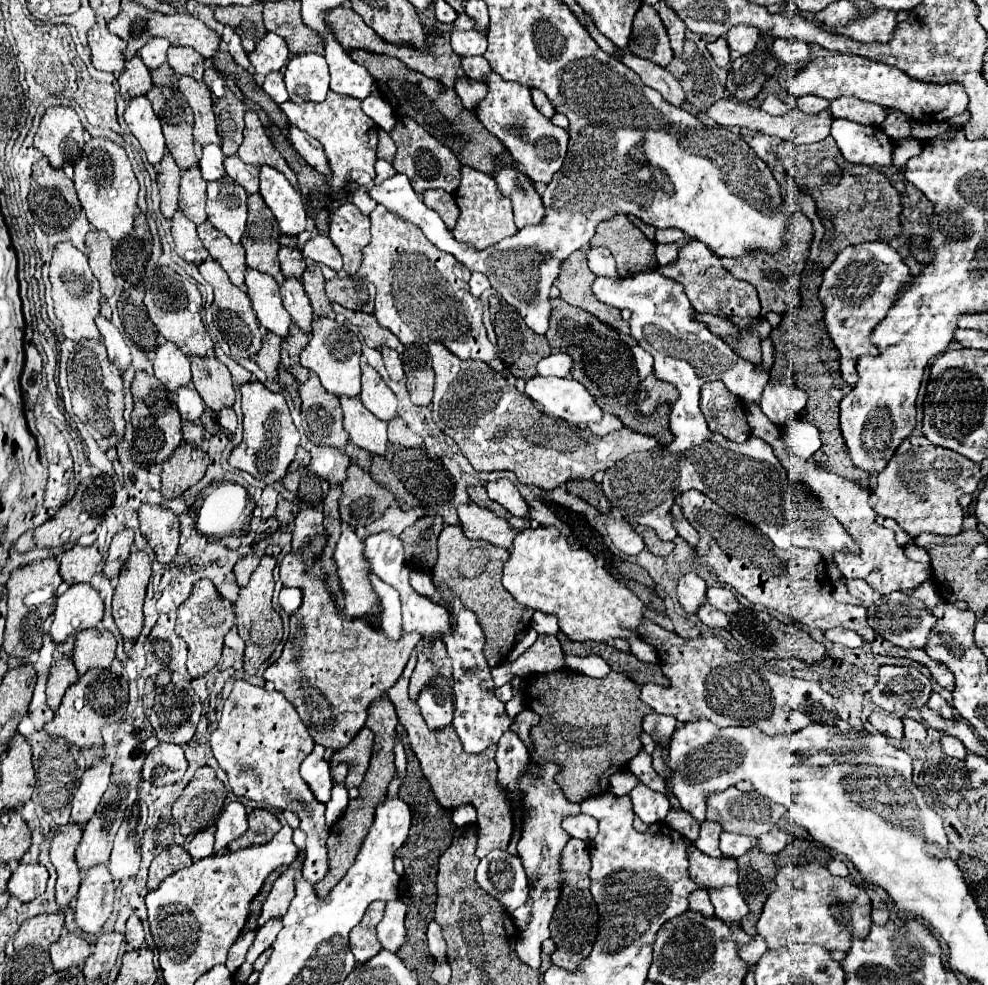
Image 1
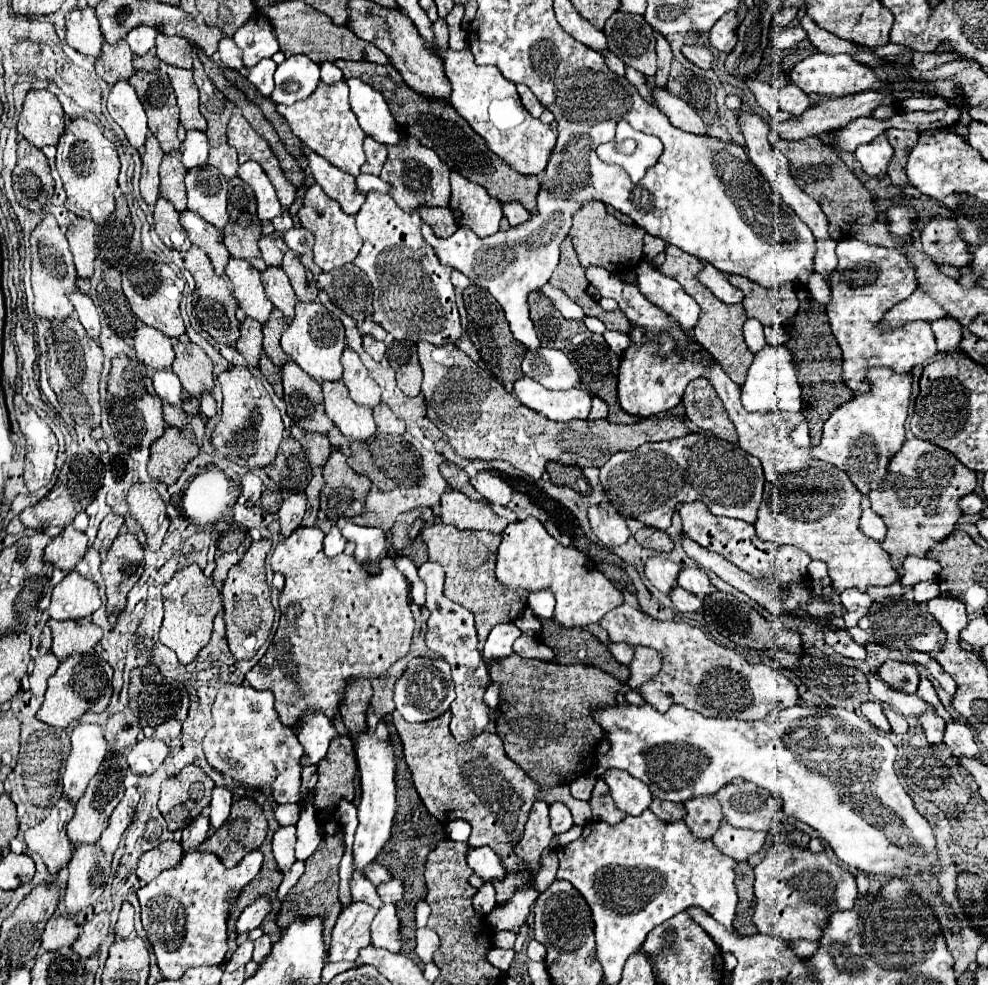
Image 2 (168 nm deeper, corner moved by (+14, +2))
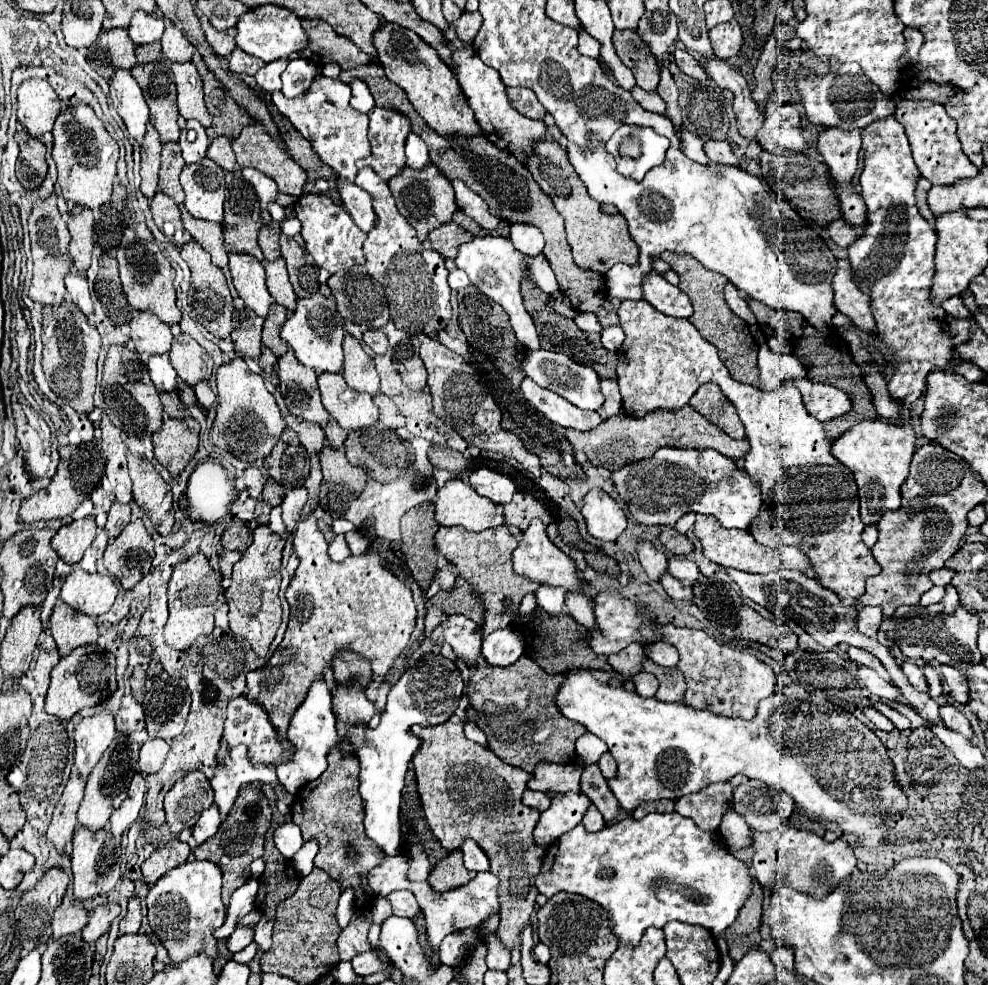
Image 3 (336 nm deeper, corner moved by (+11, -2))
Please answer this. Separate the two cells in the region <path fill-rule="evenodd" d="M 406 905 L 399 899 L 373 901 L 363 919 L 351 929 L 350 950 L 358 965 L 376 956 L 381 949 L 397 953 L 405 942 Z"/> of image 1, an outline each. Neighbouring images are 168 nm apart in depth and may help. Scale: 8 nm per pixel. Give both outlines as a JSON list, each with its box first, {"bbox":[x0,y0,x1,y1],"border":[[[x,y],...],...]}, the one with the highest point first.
[{"bbox":[377,899,406,953],"border":[[[399,899],[386,902],[382,920],[377,924],[377,938],[382,949],[397,953],[405,942],[406,905]]]},{"bbox":[349,901,385,965],"border":[[[373,901],[367,909],[363,919],[357,926],[351,929],[349,934],[350,950],[354,954],[358,965],[367,962],[371,957],[376,956],[382,949],[377,938],[377,924],[383,918],[385,901]]]}]

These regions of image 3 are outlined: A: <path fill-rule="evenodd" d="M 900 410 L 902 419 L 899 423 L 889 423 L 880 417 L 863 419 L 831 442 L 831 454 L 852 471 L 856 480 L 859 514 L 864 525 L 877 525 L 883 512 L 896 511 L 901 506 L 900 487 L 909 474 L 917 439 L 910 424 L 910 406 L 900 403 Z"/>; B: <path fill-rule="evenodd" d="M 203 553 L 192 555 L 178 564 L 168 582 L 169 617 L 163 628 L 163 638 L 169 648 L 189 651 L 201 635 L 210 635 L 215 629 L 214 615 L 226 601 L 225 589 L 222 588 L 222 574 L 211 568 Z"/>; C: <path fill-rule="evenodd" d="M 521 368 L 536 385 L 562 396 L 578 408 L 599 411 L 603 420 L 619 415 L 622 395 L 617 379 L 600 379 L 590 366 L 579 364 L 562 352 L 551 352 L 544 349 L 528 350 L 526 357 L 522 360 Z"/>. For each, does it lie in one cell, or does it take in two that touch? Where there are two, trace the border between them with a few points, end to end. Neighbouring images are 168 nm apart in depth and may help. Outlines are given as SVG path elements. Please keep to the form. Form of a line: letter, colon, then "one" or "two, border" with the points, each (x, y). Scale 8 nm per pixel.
A: one
B: one
C: two, border (601, 379), (599, 389), (603, 402), (599, 411)

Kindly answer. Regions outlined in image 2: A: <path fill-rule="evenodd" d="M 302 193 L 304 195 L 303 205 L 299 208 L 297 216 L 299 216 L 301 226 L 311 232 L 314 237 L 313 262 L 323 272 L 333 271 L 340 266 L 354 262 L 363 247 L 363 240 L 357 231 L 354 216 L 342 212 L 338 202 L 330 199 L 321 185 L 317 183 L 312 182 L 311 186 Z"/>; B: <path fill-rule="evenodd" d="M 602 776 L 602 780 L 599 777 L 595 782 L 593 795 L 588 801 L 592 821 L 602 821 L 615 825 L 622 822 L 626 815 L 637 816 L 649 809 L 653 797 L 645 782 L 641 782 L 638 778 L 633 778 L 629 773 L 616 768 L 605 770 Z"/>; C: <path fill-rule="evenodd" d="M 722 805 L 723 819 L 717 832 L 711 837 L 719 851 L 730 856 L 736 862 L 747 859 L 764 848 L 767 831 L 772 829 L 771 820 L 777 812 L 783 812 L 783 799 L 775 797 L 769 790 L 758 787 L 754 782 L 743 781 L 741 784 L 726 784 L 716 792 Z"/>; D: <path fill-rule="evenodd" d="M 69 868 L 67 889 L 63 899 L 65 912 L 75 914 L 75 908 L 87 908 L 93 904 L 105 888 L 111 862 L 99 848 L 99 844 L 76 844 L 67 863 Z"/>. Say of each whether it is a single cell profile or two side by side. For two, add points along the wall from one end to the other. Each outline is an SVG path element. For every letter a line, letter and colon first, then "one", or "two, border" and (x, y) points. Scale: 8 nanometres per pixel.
A: one
B: two, border (603, 779), (609, 789), (612, 800), (626, 814)
C: two, border (724, 821), (727, 820), (737, 827), (766, 831)
D: one

